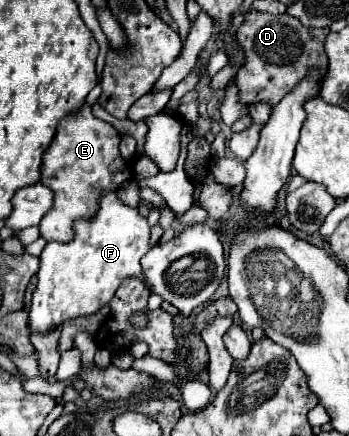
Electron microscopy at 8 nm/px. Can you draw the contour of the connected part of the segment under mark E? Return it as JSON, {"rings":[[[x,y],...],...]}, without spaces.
{"rings":[[[85,105],[79,113],[65,117],[59,127],[57,127],[57,135],[51,143],[51,147],[47,149],[45,157],[43,157],[43,165],[41,165],[41,183],[47,185],[53,191],[53,209],[49,209],[49,213],[45,213],[45,217],[41,219],[39,227],[41,227],[41,237],[45,241],[59,241],[65,243],[69,241],[75,233],[73,233],[73,223],[77,219],[91,219],[99,207],[99,193],[103,189],[119,189],[119,185],[123,181],[133,179],[133,165],[129,161],[125,161],[119,153],[119,133],[113,125],[93,117],[91,107]]]}

